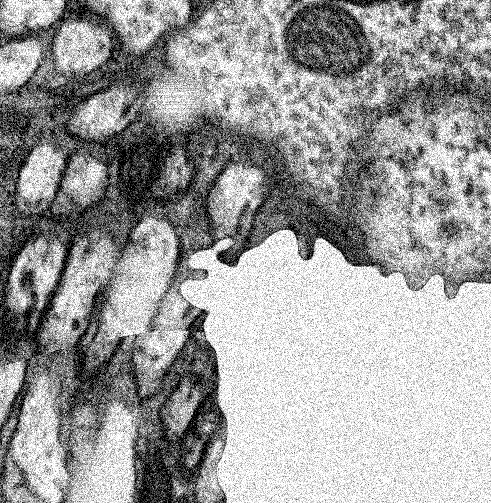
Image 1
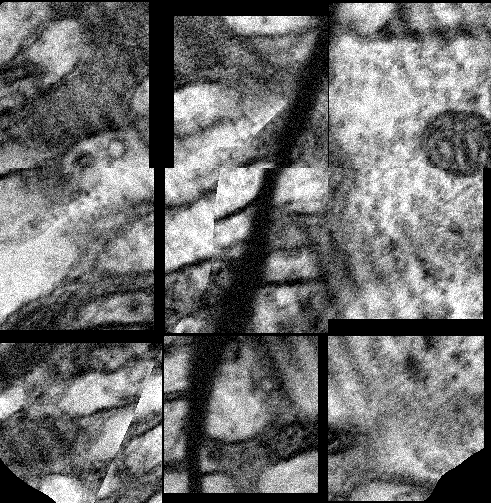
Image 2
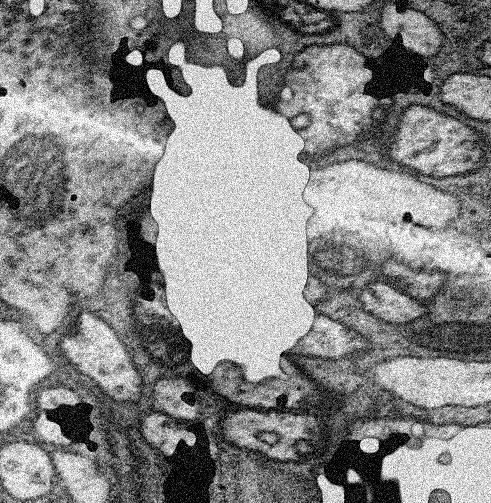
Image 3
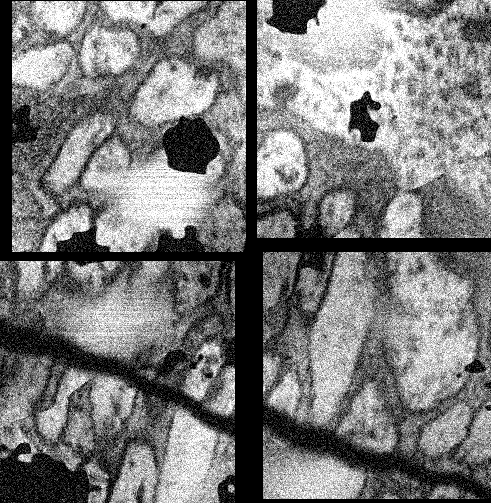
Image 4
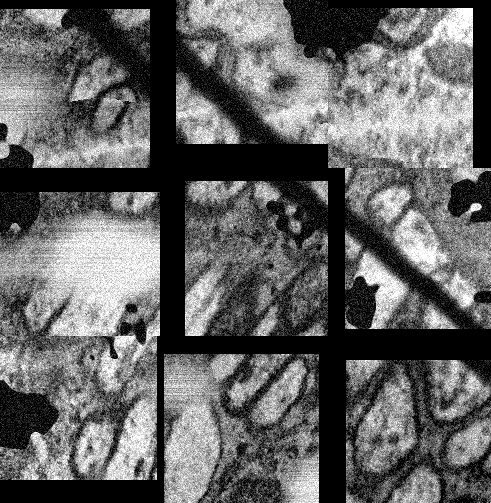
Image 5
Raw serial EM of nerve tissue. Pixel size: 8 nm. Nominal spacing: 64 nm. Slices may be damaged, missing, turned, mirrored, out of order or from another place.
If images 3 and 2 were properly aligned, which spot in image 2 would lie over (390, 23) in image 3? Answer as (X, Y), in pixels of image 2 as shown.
(238, 483)

